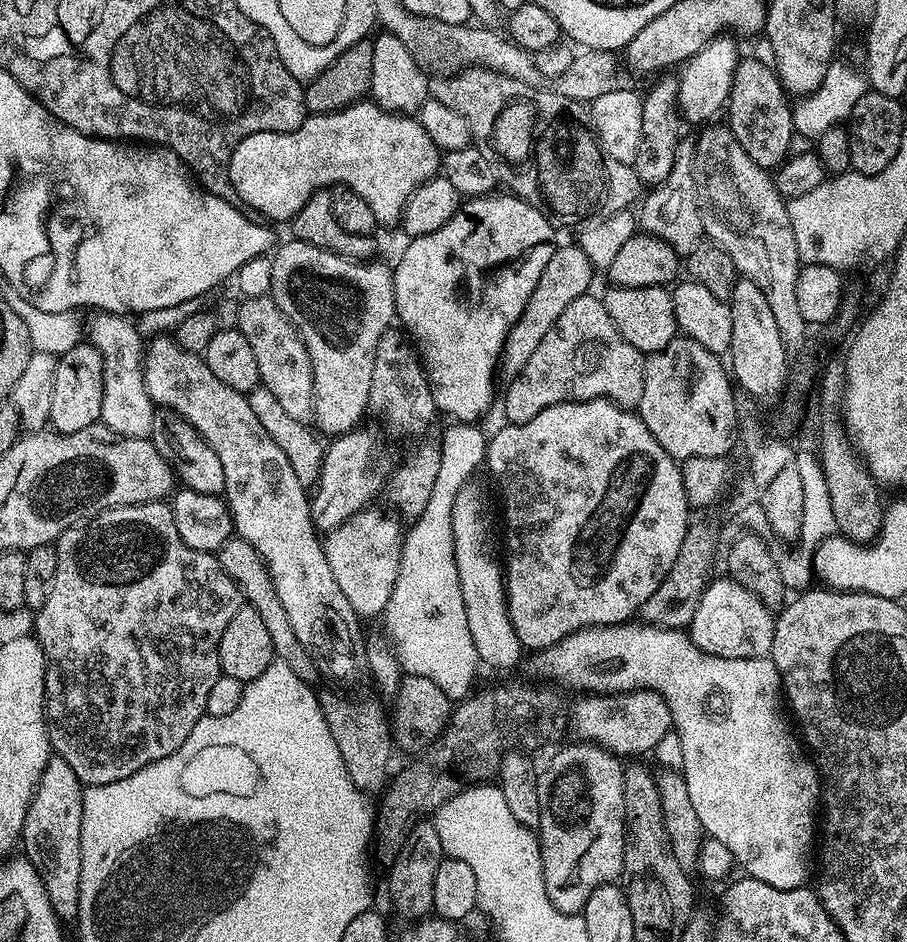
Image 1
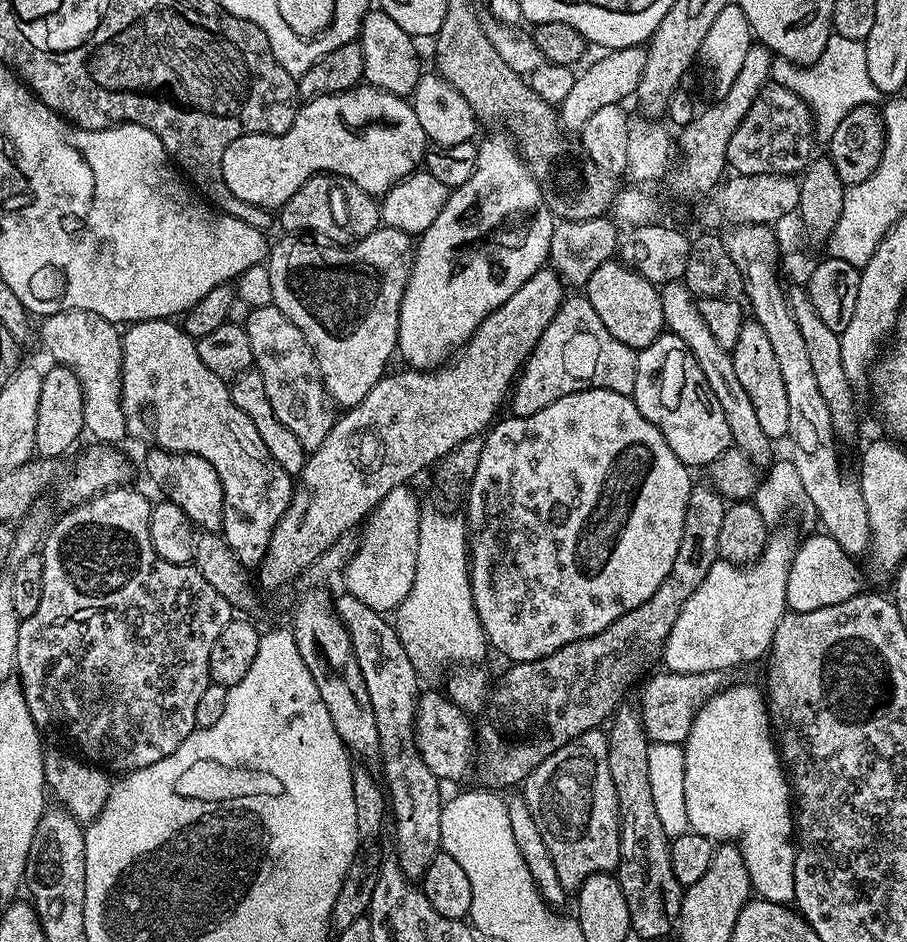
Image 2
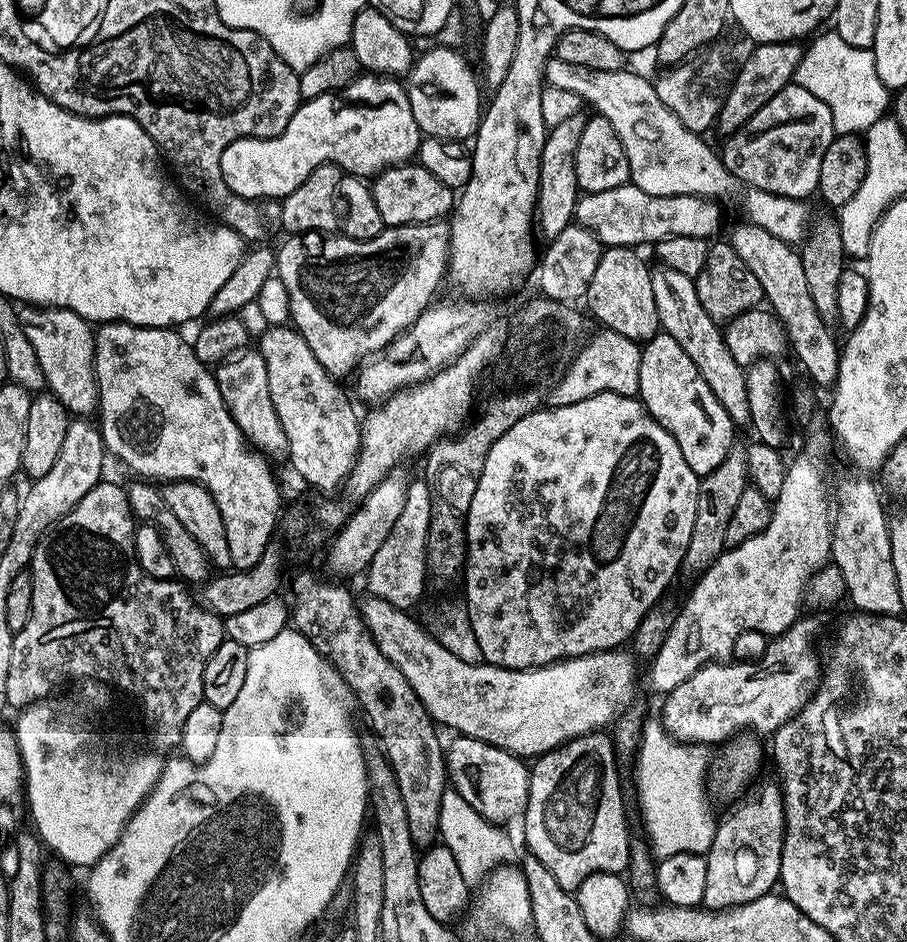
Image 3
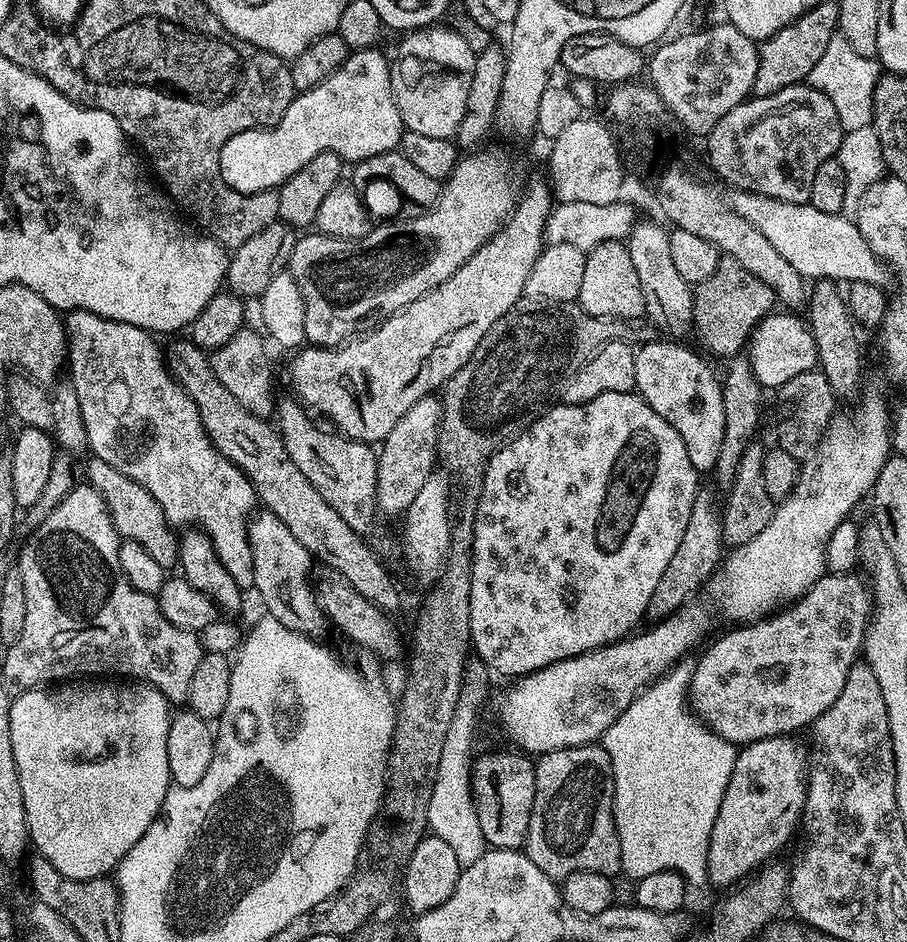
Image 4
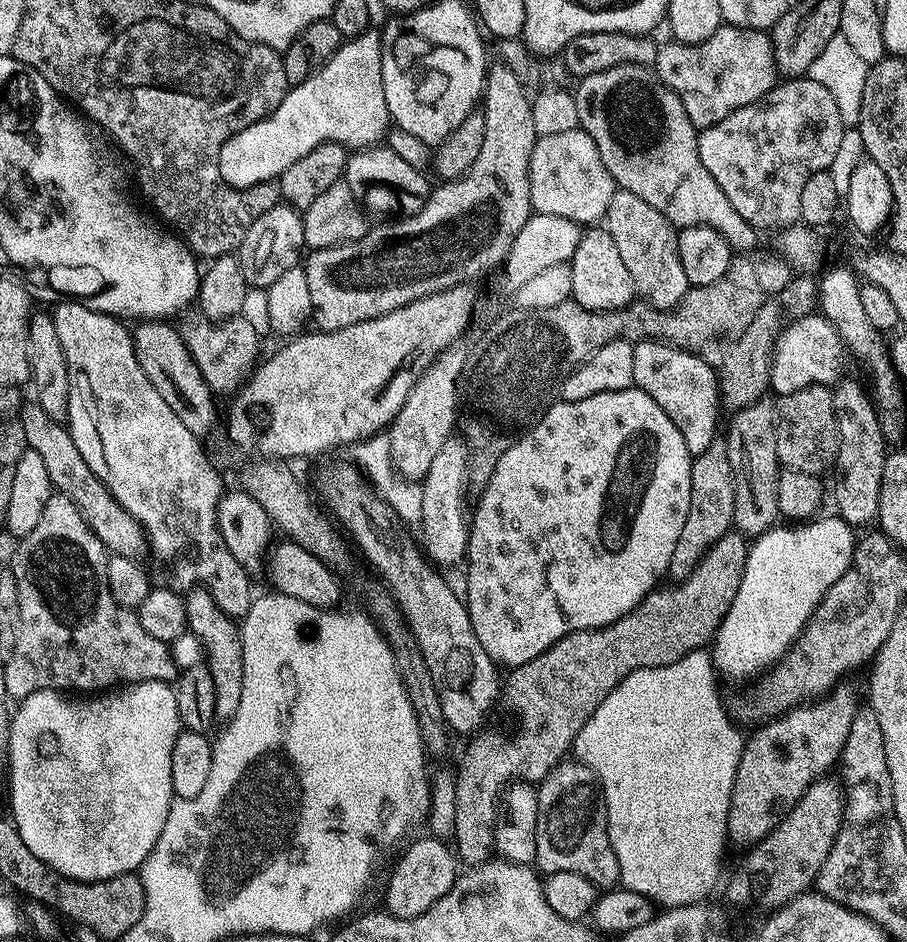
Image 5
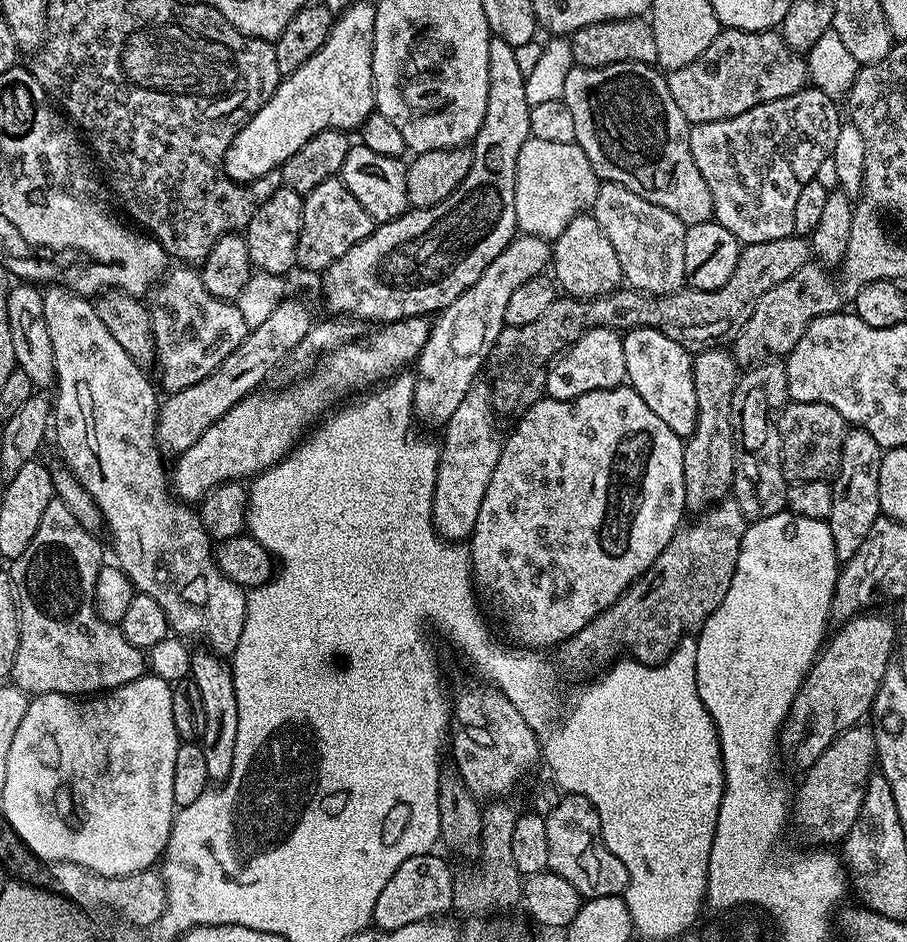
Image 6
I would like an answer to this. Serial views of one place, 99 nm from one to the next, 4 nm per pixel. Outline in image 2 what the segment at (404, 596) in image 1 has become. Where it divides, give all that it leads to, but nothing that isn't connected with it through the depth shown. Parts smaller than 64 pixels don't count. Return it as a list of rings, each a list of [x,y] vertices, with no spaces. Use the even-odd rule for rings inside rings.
[[[428,505],[421,509],[414,586],[394,613],[394,627],[417,670],[444,668],[447,664],[480,666],[485,663],[490,645],[474,606],[470,536],[463,513],[454,515]]]

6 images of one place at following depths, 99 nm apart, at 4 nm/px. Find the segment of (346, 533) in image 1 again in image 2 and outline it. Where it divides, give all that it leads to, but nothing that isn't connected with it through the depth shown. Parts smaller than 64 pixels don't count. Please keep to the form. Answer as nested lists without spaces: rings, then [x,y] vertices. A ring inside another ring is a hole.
[[[403,484],[380,500],[363,525],[364,537],[359,537],[358,547],[342,573],[347,595],[366,602],[366,606],[381,614],[395,613],[414,586],[422,501],[410,489],[408,484]]]

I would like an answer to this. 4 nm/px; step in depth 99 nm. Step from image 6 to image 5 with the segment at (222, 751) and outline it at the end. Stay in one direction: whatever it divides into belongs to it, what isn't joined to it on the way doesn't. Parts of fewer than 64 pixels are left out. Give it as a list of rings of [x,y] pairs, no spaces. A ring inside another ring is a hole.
[[[197,586],[188,589],[183,597],[187,631],[193,632],[204,647],[204,663],[210,670],[210,678],[214,681],[214,710],[220,722],[231,720],[238,710],[238,702],[242,702],[242,638],[237,621],[226,615],[214,602],[207,588]]]

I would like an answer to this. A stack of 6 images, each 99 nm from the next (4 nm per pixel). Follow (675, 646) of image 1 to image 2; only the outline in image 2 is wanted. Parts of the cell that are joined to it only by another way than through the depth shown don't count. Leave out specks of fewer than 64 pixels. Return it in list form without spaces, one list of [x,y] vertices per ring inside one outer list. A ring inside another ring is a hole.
[[[736,684],[733,688],[717,691],[716,695],[703,704],[700,713],[694,718],[694,726],[688,739],[682,745],[684,749],[684,765],[686,766],[686,816],[691,831],[713,842],[735,842],[744,859],[750,878],[752,879],[752,891],[759,899],[769,900],[775,904],[791,905],[796,899],[794,894],[794,858],[796,857],[796,845],[794,843],[794,797],[792,785],[786,775],[786,769],[780,759],[780,749],[776,743],[772,718],[766,703],[766,696],[752,684]]]

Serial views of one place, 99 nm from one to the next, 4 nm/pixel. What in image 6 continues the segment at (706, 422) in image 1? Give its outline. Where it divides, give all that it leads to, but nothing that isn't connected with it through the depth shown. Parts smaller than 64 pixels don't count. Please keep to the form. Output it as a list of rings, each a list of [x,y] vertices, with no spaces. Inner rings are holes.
[[[629,328],[623,333],[624,341],[622,342],[622,351],[626,354],[626,374],[628,375],[627,383],[636,391],[638,398],[674,430],[682,438],[687,438],[694,434],[694,426],[698,422],[698,394],[694,394],[694,370],[692,362],[693,353],[688,349],[678,346],[674,338],[666,338],[653,328]]]

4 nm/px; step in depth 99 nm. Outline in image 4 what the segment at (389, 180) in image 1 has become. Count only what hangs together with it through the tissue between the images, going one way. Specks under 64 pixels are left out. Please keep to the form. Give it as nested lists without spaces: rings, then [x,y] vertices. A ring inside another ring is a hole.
[[[373,46],[353,51],[346,62],[342,62],[342,66],[334,70],[330,78],[326,78],[326,82],[294,97],[286,114],[282,114],[282,118],[272,128],[255,128],[234,134],[234,138],[222,146],[220,155],[220,173],[224,181],[236,192],[268,194],[298,174],[298,170],[302,170],[302,166],[306,166],[306,162],[310,162],[310,158],[317,154],[333,152],[345,162],[359,162],[374,158],[374,154],[397,151],[406,129],[392,89],[392,65],[389,57],[384,57],[378,49]]]

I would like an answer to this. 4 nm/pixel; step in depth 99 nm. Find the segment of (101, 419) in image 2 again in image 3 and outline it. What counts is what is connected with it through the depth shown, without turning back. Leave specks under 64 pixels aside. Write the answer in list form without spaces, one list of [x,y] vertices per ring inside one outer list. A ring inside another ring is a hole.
[[[24,306],[19,309],[18,315],[30,346],[34,346],[34,354],[38,354],[47,391],[58,397],[73,417],[91,417],[98,408],[96,334],[93,325],[65,308]]]

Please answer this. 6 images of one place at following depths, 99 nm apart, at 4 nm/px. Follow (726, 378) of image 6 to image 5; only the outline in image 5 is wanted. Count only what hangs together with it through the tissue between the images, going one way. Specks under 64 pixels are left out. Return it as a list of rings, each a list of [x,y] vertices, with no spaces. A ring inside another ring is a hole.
[[[717,438],[706,454],[698,454],[692,462],[690,470],[690,510],[686,513],[686,522],[682,525],[682,534],[678,537],[678,542],[674,545],[674,554],[670,554],[670,566],[667,575],[673,581],[682,580],[689,576],[698,566],[698,562],[733,527],[734,518],[734,470],[730,466],[728,457],[728,446],[723,439]]]

